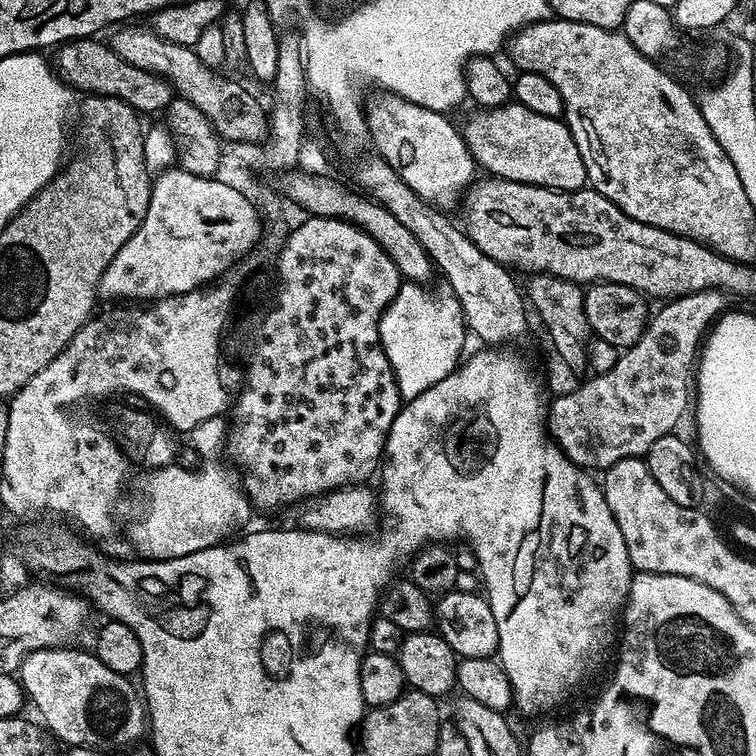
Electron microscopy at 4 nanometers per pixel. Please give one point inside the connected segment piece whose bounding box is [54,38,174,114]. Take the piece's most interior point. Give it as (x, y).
(82, 63)

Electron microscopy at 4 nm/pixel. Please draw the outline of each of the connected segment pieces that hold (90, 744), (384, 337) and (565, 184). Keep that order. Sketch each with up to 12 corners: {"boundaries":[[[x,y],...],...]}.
{"boundaries":[[[83,647],[43,648],[18,679],[65,745],[124,748],[146,701]],[[400,293],[380,345],[405,401],[465,355],[455,295]],[[509,102],[462,124],[485,173],[559,192],[588,184],[563,119]]]}

